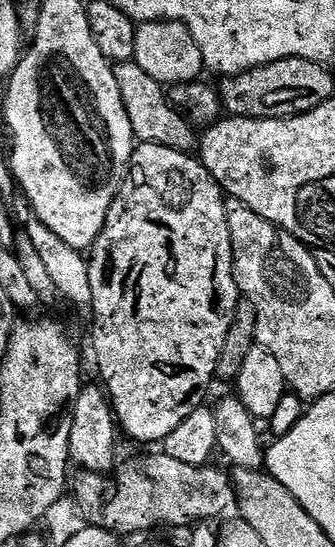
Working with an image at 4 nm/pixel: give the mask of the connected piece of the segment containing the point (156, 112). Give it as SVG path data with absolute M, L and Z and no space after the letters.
M135 60L124 61L117 64L115 71L116 78L118 79L118 91L122 91L122 103L126 107L126 115L130 115L130 127L134 131L137 142L145 145L170 147L174 151L182 151L189 155L195 154L198 149L197 130L193 128L184 114L179 113L179 111L172 106L171 101L168 100L165 86L159 85L154 79L150 79L150 75L146 75L146 71L142 71L142 67L138 67Z

